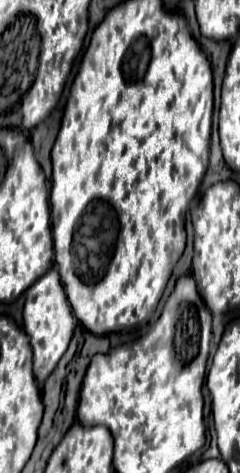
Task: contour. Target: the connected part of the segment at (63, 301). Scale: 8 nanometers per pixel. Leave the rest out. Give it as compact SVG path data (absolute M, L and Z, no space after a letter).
M51 268L47 274L43 274L37 282L33 282L27 288L25 308L23 308L23 328L25 328L25 332L29 334L29 340L31 340L33 374L39 382L43 382L53 372L59 358L65 354L75 326L77 326L77 320L73 316L73 310L69 306L69 300L65 296L63 286L61 286L59 274L57 274L55 268Z

